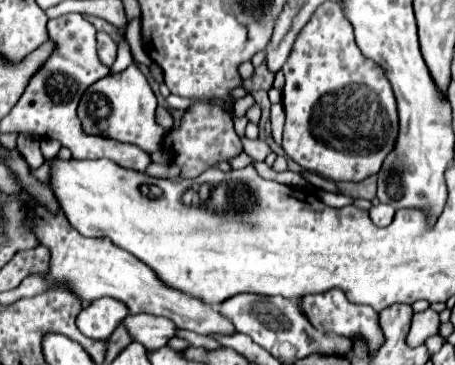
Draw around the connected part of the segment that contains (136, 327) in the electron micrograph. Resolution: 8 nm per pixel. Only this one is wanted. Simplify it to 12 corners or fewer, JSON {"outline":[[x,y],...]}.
{"outline":[[126,317],[122,325],[146,349],[176,337],[166,317]]}

